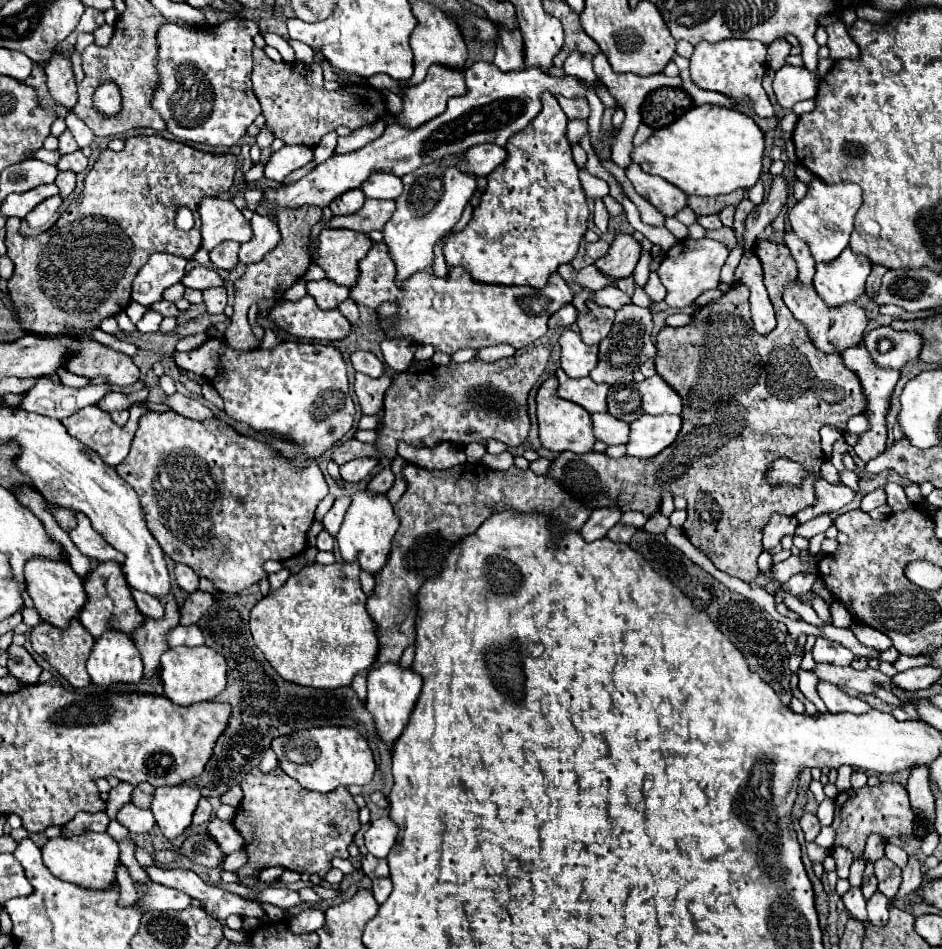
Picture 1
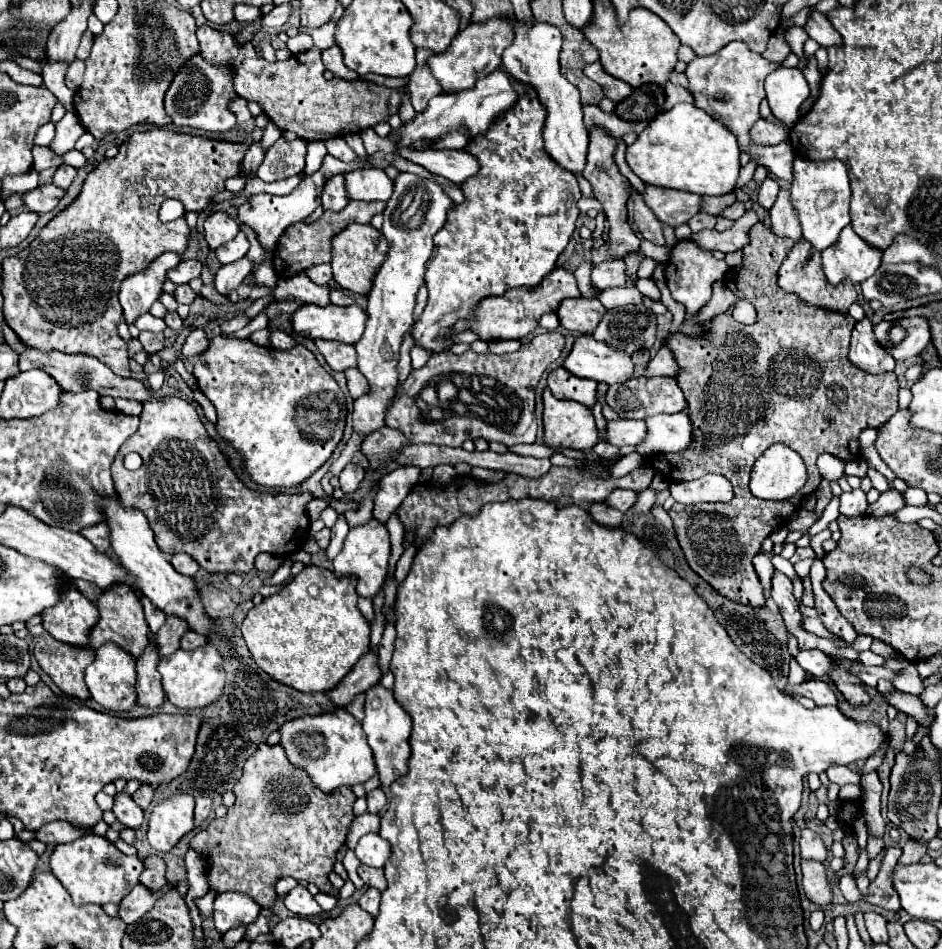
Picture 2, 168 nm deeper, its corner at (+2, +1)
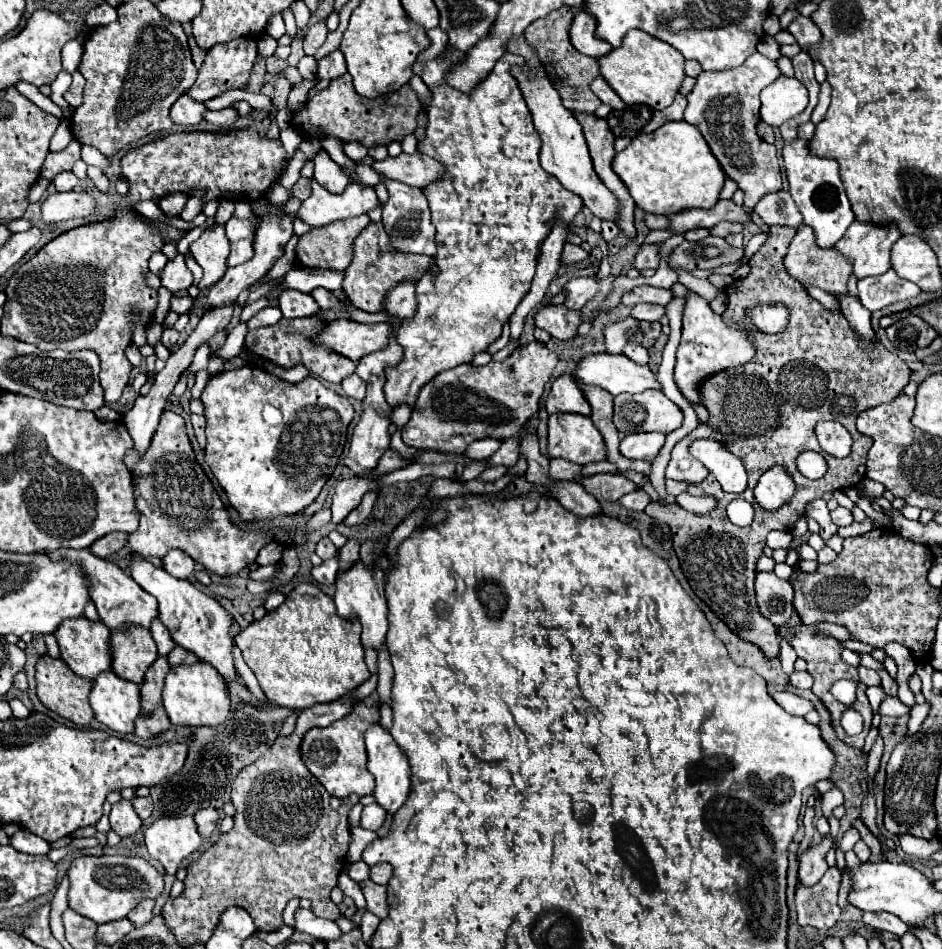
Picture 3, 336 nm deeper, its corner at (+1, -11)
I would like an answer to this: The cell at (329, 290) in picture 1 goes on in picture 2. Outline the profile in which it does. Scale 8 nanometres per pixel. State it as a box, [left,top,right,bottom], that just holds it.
[274,274,330,306]

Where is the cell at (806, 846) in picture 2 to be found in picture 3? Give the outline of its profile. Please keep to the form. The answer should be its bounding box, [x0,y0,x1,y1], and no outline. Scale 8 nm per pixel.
[799,836,833,886]

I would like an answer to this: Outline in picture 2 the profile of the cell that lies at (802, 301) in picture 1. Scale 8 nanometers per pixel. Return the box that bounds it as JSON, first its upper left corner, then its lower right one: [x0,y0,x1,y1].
[778,240,858,314]

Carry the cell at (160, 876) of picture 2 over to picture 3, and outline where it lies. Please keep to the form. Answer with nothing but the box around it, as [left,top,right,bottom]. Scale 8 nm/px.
[127,900,155,928]

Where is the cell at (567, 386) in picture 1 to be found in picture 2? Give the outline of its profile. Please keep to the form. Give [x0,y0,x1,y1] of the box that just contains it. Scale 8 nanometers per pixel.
[548,368,598,408]

